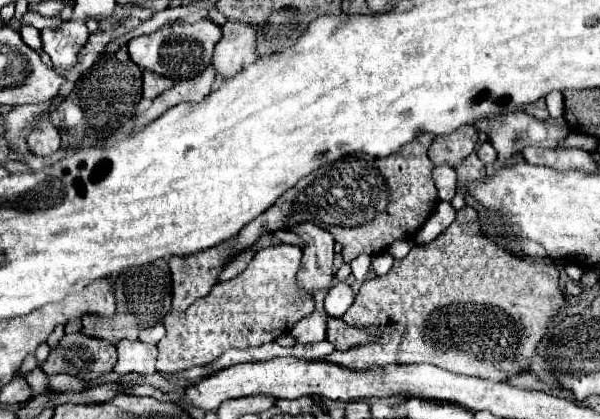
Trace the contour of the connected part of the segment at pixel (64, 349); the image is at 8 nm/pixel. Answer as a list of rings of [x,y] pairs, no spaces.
[[[83,333],[65,335],[59,345],[49,353],[43,363],[45,375],[69,373],[85,381],[95,381],[105,373],[111,373],[117,361],[117,349],[95,337],[83,337]]]

